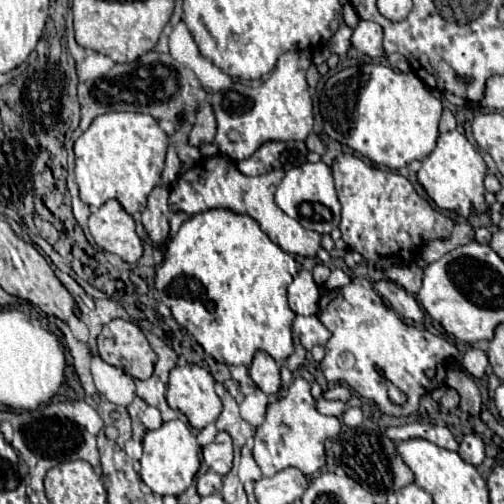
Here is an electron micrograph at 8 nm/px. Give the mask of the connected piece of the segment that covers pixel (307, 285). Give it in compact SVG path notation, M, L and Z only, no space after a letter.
M301 269L287 291L289 297L289 307L297 315L315 315L319 311L319 287L313 281L313 275L305 269Z

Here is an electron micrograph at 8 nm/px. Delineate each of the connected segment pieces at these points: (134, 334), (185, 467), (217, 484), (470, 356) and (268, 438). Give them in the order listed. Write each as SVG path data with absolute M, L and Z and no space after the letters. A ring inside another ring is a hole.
M113 319L103 327L97 343L99 355L105 363L123 369L135 379L151 377L157 355L137 325L123 319Z
M175 419L163 423L159 429L147 431L143 437L143 457L141 457L141 469L139 475L143 483L157 495L181 495L195 479L199 471L199 443L195 435L189 431L189 427Z
M209 469L205 475L199 475L199 477L197 477L197 493L199 493L201 497L207 497L207 495L211 495L211 493L219 493L221 487L223 487L223 477L217 475L217 473L211 471L211 469Z
M469 349L463 357L463 365L465 365L467 373L473 375L473 377L483 377L487 363L489 363L487 355L481 349Z
M295 379L287 389L285 397L279 397L267 407L267 415L261 427L255 433L253 457L261 467L265 477L273 477L277 471L285 467L297 467L303 475L313 475L325 465L325 447L323 443L329 437L335 437L341 429L341 421L337 417L327 417L315 411L311 385L305 379Z

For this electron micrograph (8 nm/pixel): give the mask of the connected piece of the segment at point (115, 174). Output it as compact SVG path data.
M105 113L99 115L89 129L75 141L75 179L81 201L89 207L101 207L109 199L117 199L129 215L141 213L147 195L161 181L169 137L157 121L145 113Z

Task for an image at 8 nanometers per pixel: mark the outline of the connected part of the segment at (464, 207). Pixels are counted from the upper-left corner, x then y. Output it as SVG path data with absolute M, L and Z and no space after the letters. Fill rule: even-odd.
M449 131L439 135L433 153L421 161L417 179L427 191L427 195L437 203L437 207L447 211L457 211L459 215L467 217L471 213L487 211L485 187L483 187L485 175L487 175L487 167L481 153L473 149L473 145L463 133Z

